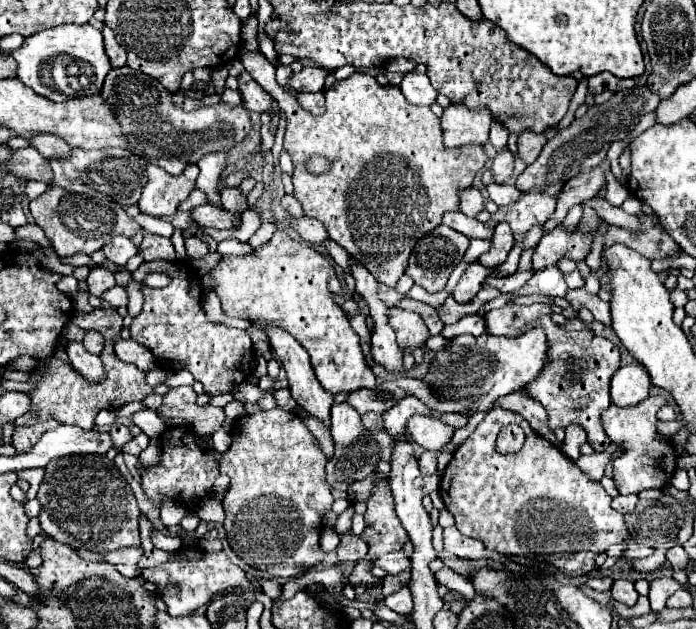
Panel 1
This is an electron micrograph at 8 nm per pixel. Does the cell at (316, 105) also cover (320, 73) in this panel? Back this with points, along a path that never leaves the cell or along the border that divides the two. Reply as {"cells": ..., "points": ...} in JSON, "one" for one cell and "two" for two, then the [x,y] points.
{"cells":"two","points":[[297,93],[300,93],[301,91],[307,93],[316,93],[324,91]]}

